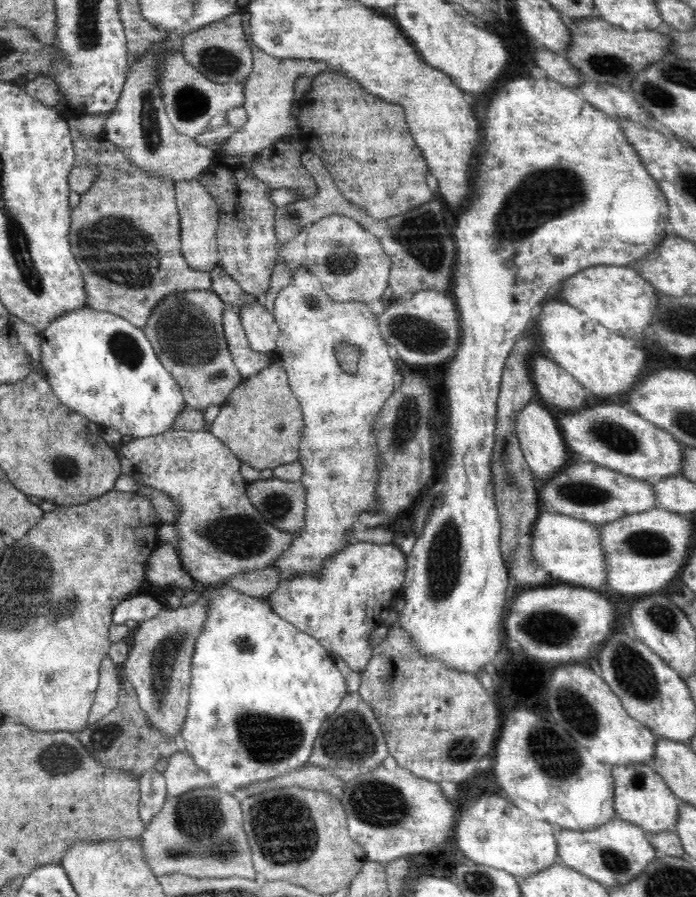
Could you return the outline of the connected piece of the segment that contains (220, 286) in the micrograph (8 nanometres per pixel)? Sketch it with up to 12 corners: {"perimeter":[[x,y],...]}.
{"perimeter":[[214,266],[211,290],[225,304],[254,305],[248,294],[225,270]]}

